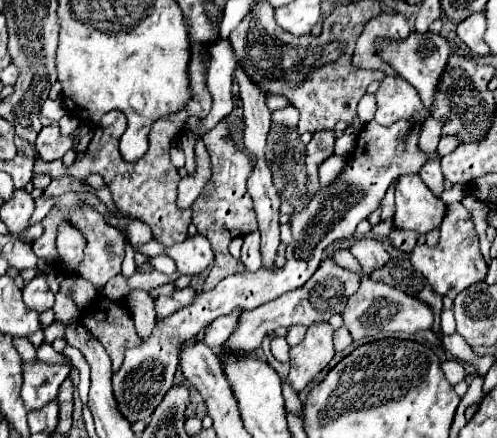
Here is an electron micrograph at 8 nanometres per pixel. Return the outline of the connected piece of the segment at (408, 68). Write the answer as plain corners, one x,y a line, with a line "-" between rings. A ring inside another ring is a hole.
410,32
408,38
404,40
390,40
390,38
376,38
376,54
380,56
380,60
384,60
388,66
392,66
396,70
396,74
400,74
402,78
406,78
420,94
422,102
426,104
426,108
430,110
432,106
432,96
436,92
436,86
438,86
438,80
440,80
440,74
446,66
446,60
452,52
452,46
450,42
436,34
436,32

